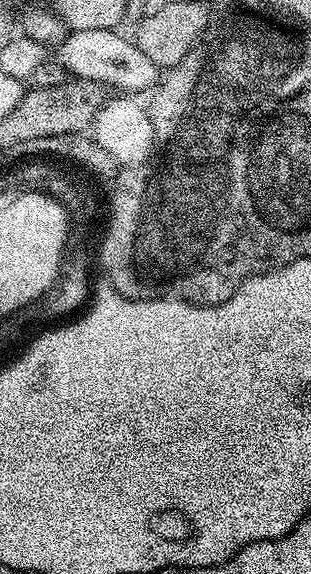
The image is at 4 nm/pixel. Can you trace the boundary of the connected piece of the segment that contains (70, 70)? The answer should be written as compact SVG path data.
M112 29L100 31L67 32L56 49L56 60L71 78L92 80L109 87L122 95L142 95L152 87L156 74L148 55L130 38L121 37L121 32Z

